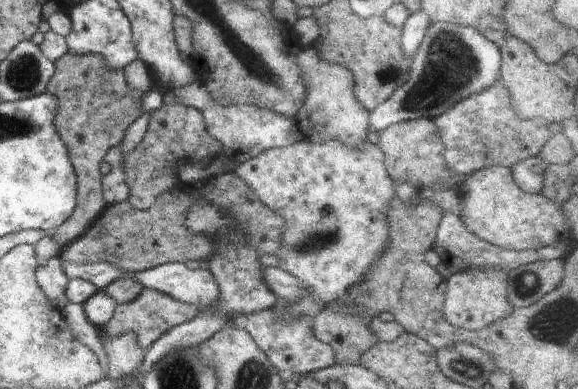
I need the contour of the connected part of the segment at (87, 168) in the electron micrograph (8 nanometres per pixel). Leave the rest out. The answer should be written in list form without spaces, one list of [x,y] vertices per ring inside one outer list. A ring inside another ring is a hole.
[[[68,50],[53,64],[54,76],[45,92],[58,98],[54,128],[68,148],[68,158],[77,178],[76,208],[70,218],[52,232],[52,238],[64,247],[82,236],[106,210],[108,205],[103,196],[100,163],[105,160],[110,148],[124,138],[128,126],[140,117],[144,93],[132,90],[126,84],[123,70],[110,70],[106,60],[98,54],[74,54]]]

